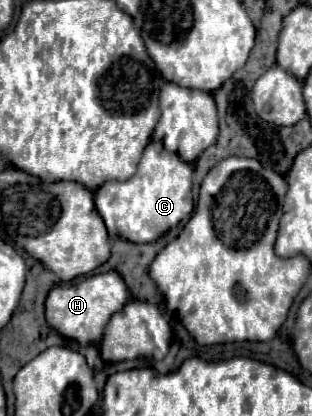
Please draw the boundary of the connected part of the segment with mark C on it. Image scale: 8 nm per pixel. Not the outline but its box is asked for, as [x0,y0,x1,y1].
[94,141,192,243]

